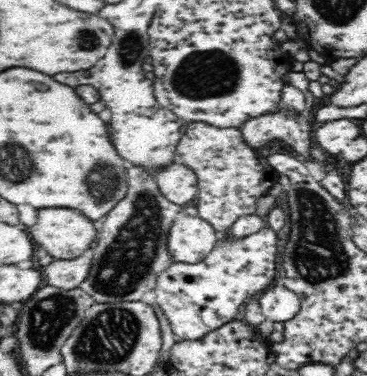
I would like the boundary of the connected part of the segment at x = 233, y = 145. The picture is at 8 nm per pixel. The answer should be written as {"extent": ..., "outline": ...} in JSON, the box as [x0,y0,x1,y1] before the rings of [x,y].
{"extent":[174,122,281,232],"outline":[[[203,122],[185,123],[186,132],[178,141],[174,162],[190,167],[197,176],[198,217],[206,220],[217,232],[224,232],[238,218],[252,215],[260,196],[277,182],[281,174],[270,166],[260,151],[253,149],[243,139],[239,128],[226,128]]]}

